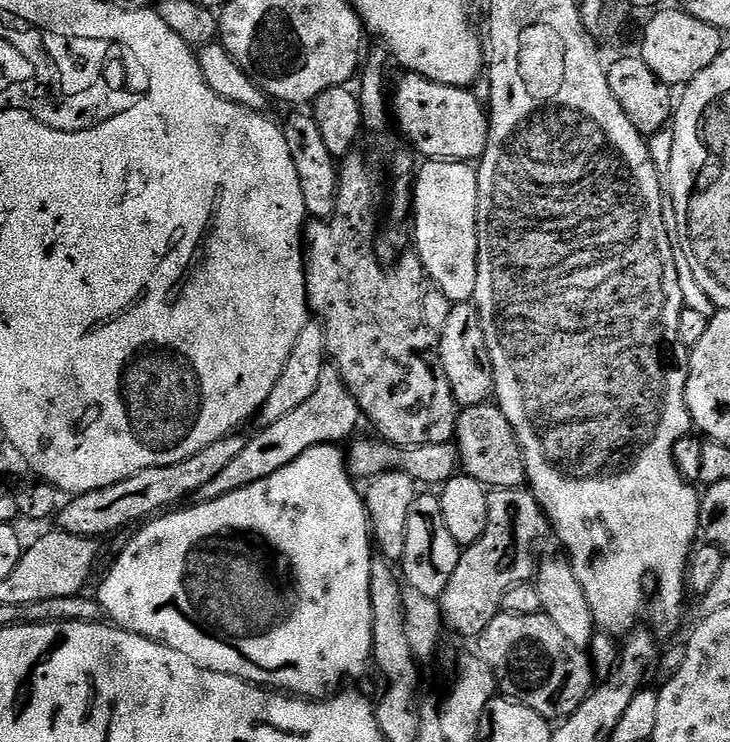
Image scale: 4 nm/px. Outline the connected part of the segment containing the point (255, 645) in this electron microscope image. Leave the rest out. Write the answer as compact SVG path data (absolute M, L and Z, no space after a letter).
M323 444L322 446L314 446L310 450L306 450L306 454L302 454L298 458L294 458L294 462L290 462L290 466L282 466L282 470L278 470L274 474L270 474L270 478L262 478L262 482L254 482L240 490L234 490L232 494L226 494L217 500L206 500L203 502L193 503L193 508L184 508L181 512L178 510L169 511L167 514L160 514L151 522L145 523L144 528L120 553L116 556L116 561L112 564L112 569L104 576L104 581L100 584L100 596L98 595L98 603L100 611L115 627L124 629L125 632L133 632L139 636L150 638L159 644L165 644L170 650L178 650L178 654L186 654L186 658L190 658L190 662L194 662L199 668L205 668L211 672L218 674L230 674L234 678L242 678L248 684L257 686L267 686L272 690L279 690L284 694L291 694L297 698L324 698L333 691L335 684L343 682L347 676L356 676L364 667L369 667L372 660L372 607L370 606L370 566L374 559L374 541L370 535L370 521L368 512L364 509L364 501L361 493L356 492L353 477L350 475L346 456L337 445Z

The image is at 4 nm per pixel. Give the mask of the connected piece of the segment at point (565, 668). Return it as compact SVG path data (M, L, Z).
M541 611L534 614L501 612L492 619L490 626L486 626L486 630L482 630L478 644L480 644L478 655L486 662L486 666L490 666L496 679L497 689L505 697L524 704L536 711L538 715L544 716L549 722L556 722L574 714L574 710L582 706L582 702L594 687L593 667L589 653L585 649L574 646L574 642L568 641L554 627L554 622L550 622L550 618L546 618Z

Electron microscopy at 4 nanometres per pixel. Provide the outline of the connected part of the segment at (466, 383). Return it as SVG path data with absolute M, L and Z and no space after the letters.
M475 303L453 304L446 317L446 326L438 333L438 363L461 409L483 404L493 395L492 363Z

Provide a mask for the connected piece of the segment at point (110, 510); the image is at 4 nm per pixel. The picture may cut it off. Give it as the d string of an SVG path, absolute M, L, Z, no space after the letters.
M240 434L224 436L218 442L198 450L190 458L182 462L174 462L170 466L154 466L141 472L135 472L122 482L114 486L102 486L102 490L90 490L80 496L72 496L71 499L59 509L59 531L69 532L75 536L89 538L101 538L124 528L127 524L147 521L165 510L171 509L178 500L186 496L193 497L210 478L214 478L219 471L230 466L234 457L242 450L245 437Z

